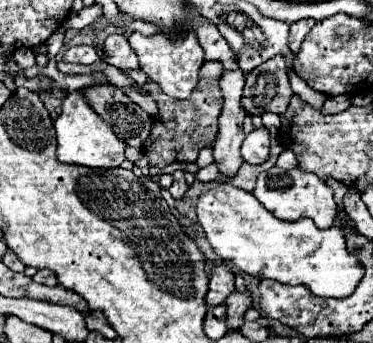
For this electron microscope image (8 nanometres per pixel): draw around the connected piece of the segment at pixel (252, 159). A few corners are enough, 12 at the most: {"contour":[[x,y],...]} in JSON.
{"contour":[[255,129],[241,145],[243,161],[259,165],[269,157],[267,129]]}

